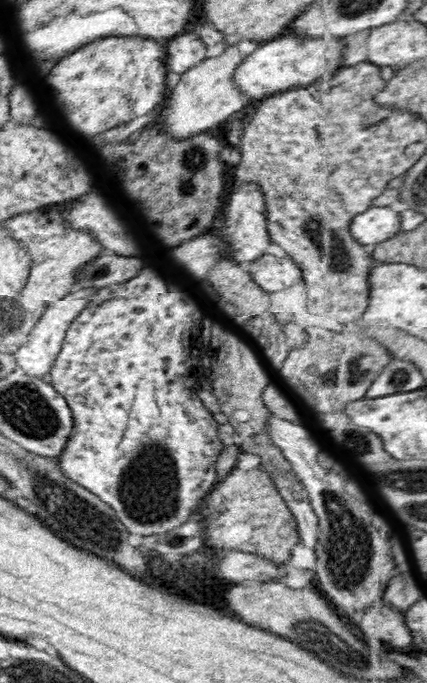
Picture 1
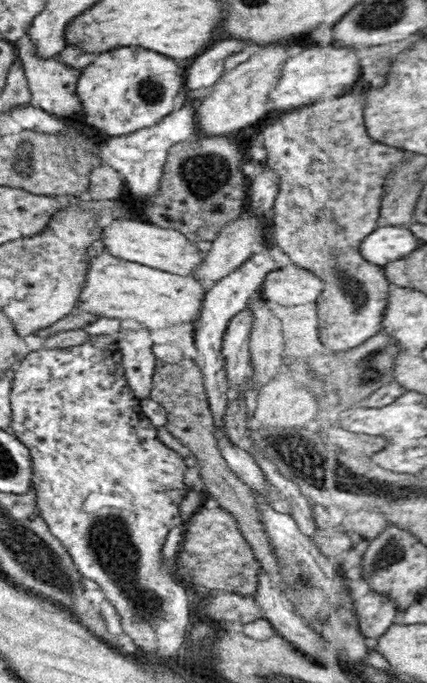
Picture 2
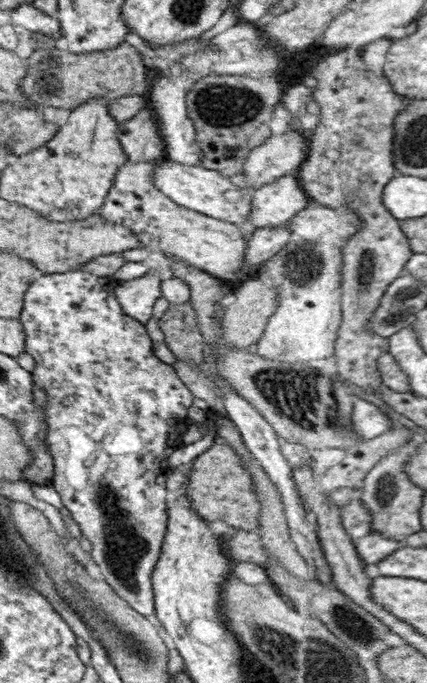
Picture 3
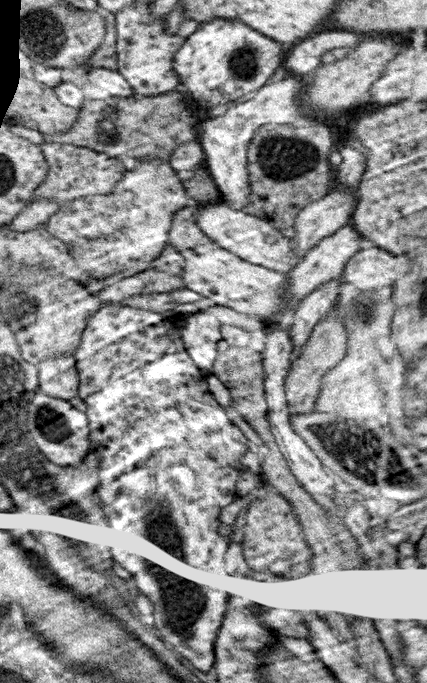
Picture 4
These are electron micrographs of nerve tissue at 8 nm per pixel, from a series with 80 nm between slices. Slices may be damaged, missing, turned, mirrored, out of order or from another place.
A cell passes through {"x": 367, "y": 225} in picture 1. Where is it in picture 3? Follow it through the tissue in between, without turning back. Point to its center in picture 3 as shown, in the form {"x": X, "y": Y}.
{"x": 408, "y": 197}

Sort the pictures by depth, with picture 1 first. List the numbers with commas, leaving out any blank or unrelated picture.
1, 2, 4, 3

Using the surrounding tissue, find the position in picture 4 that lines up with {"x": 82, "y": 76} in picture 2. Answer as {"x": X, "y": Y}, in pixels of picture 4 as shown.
{"x": 174, "y": 52}

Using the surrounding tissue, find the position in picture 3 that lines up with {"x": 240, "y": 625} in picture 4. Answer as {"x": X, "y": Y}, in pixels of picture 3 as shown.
{"x": 181, "y": 557}

